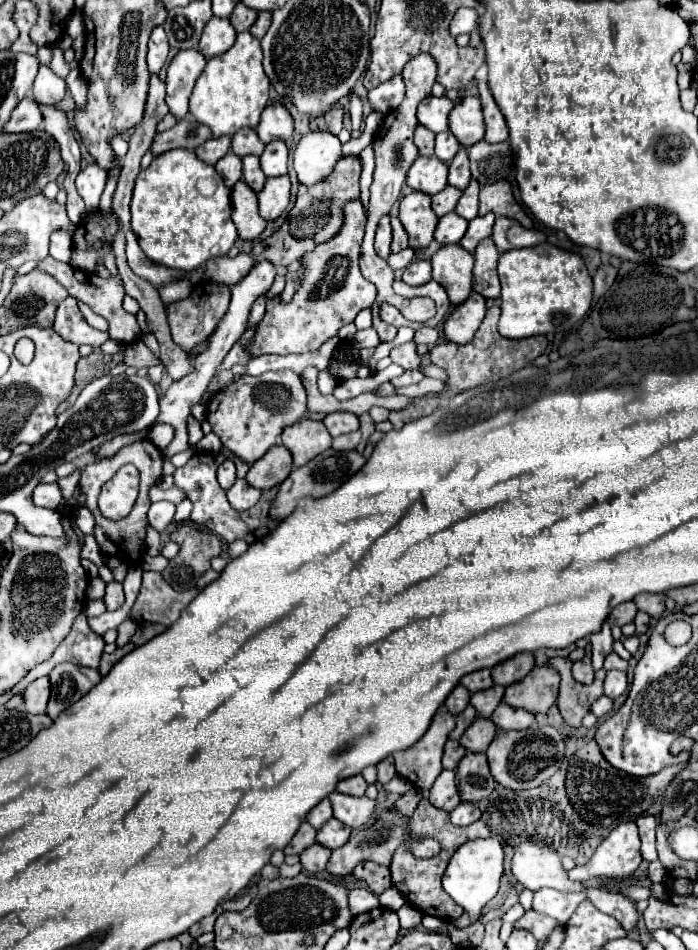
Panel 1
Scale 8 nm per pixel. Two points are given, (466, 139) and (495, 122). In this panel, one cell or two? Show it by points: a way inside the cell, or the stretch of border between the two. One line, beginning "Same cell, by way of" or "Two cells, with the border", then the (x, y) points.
Two cells, with the border (479, 96), (483, 108), (483, 117), (485, 120), (484, 139)

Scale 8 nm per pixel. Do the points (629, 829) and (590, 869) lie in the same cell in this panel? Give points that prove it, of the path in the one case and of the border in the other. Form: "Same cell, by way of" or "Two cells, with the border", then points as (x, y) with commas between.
Same cell, by way of (630, 839)

